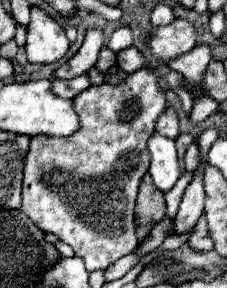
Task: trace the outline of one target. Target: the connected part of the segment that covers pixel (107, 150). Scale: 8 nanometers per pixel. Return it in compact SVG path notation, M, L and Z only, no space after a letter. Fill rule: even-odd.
M174 18L166 26L152 26L146 32L146 54L156 60L148 60L146 66L138 68L136 72L126 74L124 80L118 84L104 82L100 86L90 86L86 92L80 92L74 96L72 104L80 118L80 130L74 132L74 136L34 136L30 140L30 152L26 156L24 166L24 184L22 184L22 212L38 224L40 230L56 234L62 242L70 244L74 248L74 254L86 262L86 268L92 270L104 270L114 260L130 254L138 246L138 238L134 232L134 202L138 194L140 180L144 172L150 166L150 154L146 148L148 138L154 134L154 122L166 108L166 94L160 86L160 72L156 64L168 64L174 58L190 52L198 44L196 28L182 18ZM86 182L108 186L114 192L120 192L120 196L126 200L126 208L122 214L114 214L108 210L98 208L96 202L88 202L88 198L82 196L82 188L86 188Z

